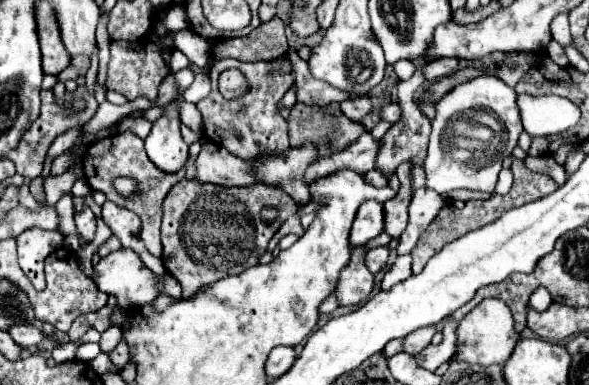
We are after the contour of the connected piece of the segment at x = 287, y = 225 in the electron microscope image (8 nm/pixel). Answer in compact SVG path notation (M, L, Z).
M292 215L292 217L288 217L286 221L284 221L284 225L280 227L280 231L272 237L272 241L270 241L270 245L268 245L268 249L272 251L276 245L278 245L278 241L284 237L284 235L288 235L288 233L298 233L298 227L300 227L300 235L304 233L304 229L302 229L302 225L300 225L300 217L298 215Z

